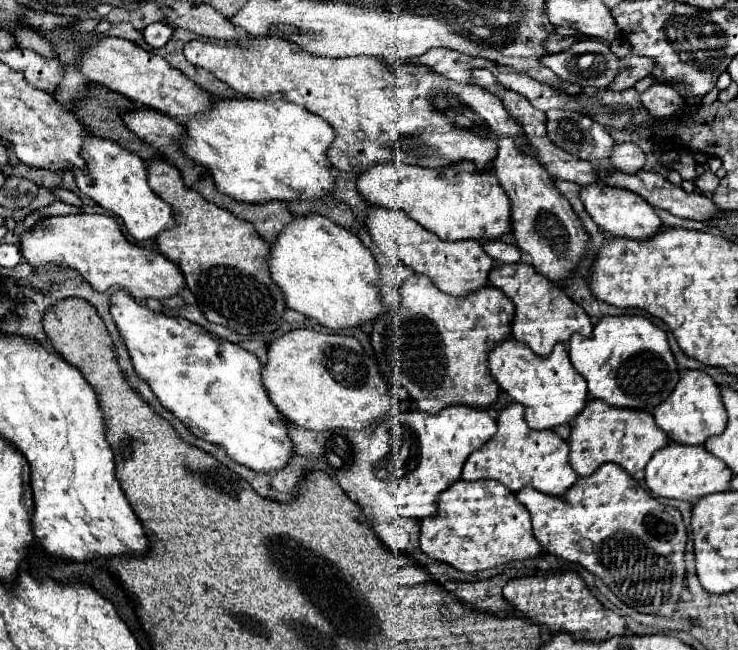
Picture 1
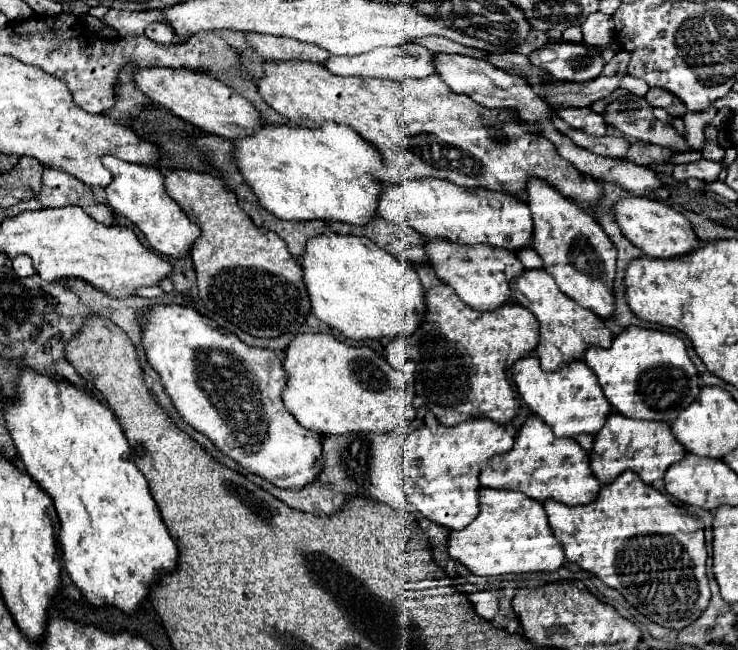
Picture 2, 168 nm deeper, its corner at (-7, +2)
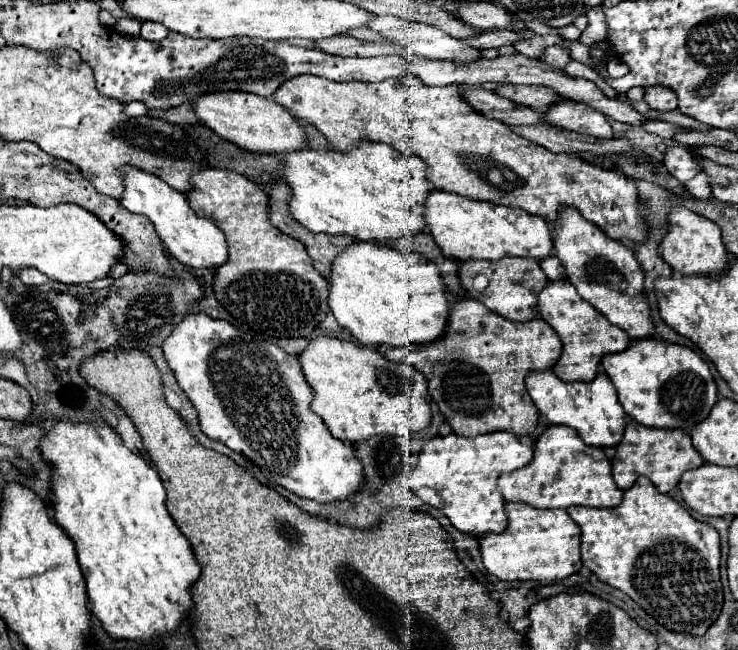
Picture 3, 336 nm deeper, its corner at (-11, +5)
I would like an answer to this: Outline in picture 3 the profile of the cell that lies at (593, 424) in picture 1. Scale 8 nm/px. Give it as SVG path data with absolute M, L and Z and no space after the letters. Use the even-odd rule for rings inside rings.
M629 422L623 432L623 440L615 446L615 456L611 460L613 480L621 490L627 490L637 476L647 476L659 492L667 494L679 484L679 478L685 470L699 468L703 464L701 454L693 448L691 436L683 430L667 430L667 428L647 428L637 422Z

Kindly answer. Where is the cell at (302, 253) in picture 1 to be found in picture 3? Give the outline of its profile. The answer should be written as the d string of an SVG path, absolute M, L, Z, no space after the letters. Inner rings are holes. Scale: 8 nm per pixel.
M353 242L341 250L329 276L329 310L365 346L407 346L439 338L449 316L449 302L439 268L415 252L399 252L375 242Z

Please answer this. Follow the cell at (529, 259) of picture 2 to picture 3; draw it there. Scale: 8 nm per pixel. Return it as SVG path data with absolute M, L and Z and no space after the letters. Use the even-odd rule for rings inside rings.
M555 256L543 258L543 260L539 260L539 264L541 264L541 270L547 274L547 278L559 278L559 280L565 280L563 266L559 266L559 260L557 260Z

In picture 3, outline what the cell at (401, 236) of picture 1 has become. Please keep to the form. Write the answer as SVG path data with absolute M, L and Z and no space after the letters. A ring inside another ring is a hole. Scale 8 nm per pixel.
M501 258L497 262L479 262L479 260L463 262L459 268L459 280L461 286L469 292L469 296L483 302L495 314L509 320L525 322L535 318L535 294L539 294L543 282L547 282L547 276L543 274L535 258ZM477 276L487 278L487 286L483 290L475 286Z

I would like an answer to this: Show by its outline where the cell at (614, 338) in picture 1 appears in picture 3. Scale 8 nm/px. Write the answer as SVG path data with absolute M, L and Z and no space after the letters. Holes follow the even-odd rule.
M641 338L633 340L623 352L605 354L601 366L611 378L627 416L643 426L691 430L695 422L707 418L711 406L717 402L717 386L709 366L689 346Z

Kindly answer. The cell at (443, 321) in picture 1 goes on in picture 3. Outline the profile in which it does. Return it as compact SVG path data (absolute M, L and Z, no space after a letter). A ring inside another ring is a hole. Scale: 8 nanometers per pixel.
M457 298L451 302L447 328L439 340L391 348L385 356L423 372L431 398L455 434L475 436L489 430L507 430L521 436L531 434L537 426L537 408L523 380L531 370L551 368L551 362L559 358L559 336L541 318L511 322L475 298Z

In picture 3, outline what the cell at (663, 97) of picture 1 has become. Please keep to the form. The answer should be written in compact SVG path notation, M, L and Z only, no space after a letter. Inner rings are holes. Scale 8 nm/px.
M651 86L645 90L645 102L659 112L669 112L677 108L677 98L673 94L671 88L663 88L663 86Z

